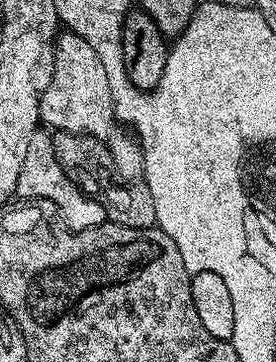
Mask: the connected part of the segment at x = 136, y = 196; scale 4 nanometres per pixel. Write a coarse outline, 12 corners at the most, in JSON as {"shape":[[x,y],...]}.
{"shape":[[53,133],[56,158],[109,223],[157,225],[144,182],[129,187],[107,141]]}

